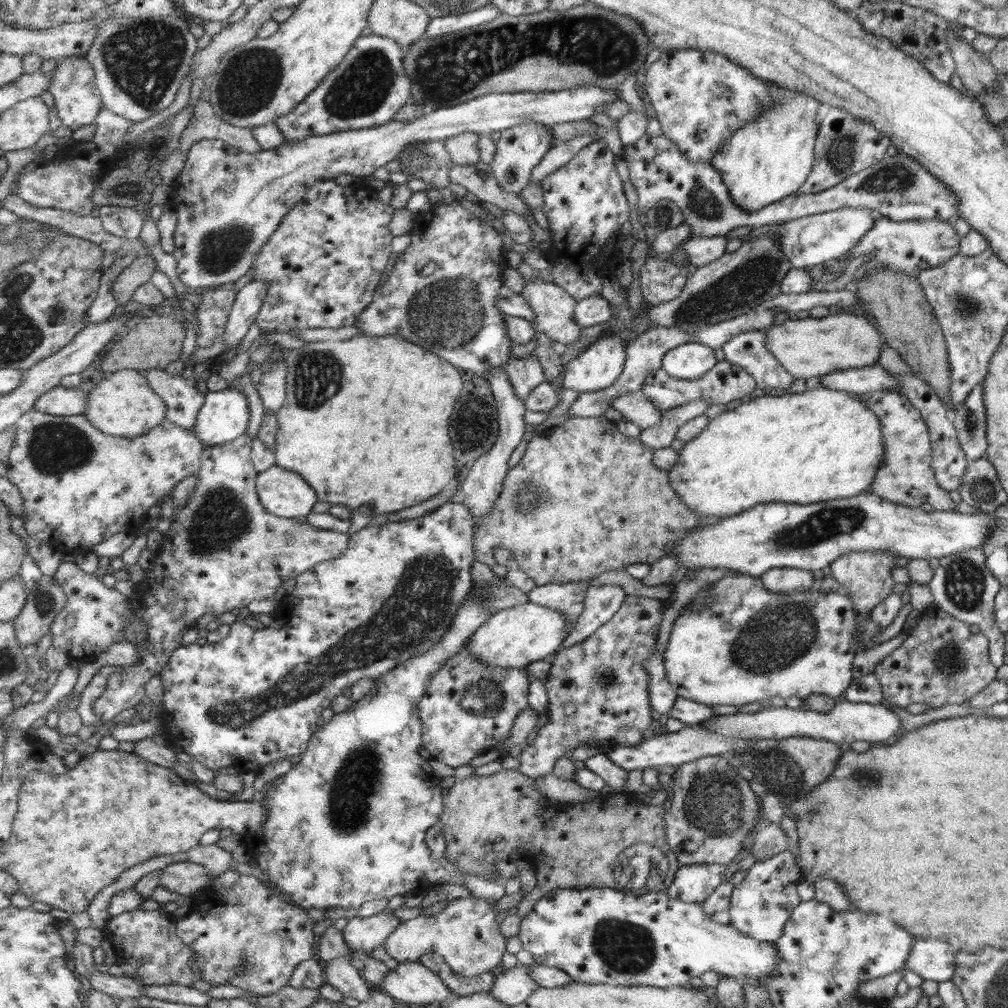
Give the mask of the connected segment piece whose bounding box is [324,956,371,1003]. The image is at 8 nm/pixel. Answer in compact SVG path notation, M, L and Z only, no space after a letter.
M349 956L326 962L324 967L326 982L343 996L356 999L360 1003L366 1002L371 996L371 990L367 986L368 982L351 964Z

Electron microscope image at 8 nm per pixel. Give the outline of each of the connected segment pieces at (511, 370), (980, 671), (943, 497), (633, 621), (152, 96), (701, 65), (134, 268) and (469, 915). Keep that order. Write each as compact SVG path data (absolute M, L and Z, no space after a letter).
M535 352L522 358L512 358L503 369L508 374L517 396L523 402L539 384L546 381L544 368Z
M935 606L920 611L920 614L921 620L917 622L917 626L909 630L900 646L879 661L871 673L880 684L881 704L887 708L904 708L913 703L927 704L928 708L935 709L944 704L965 703L996 678L996 668L988 659L988 640L971 626L952 618Z
M893 391L857 393L855 395L877 417L880 424L882 442L884 442L882 444L884 453L881 466L877 467L873 482L869 483L869 488L863 490L863 493L877 495L877 497L893 502L895 505L919 507L926 502L933 508L933 511L952 511L955 507L954 502L950 500L949 494L938 486L934 478L934 472L930 465L928 428L919 411L916 411L899 393Z
M629 595L613 619L601 626L595 634L556 653L545 683L550 704L547 712L549 721L519 755L519 769L523 774L535 779L541 774L553 773L557 762L585 741L599 743L606 754L617 744L616 738L625 727L639 729L646 735L654 734L657 717L652 707L648 656L655 650L657 631L661 628L666 607L667 603L661 599Z
M172 15L101 21L86 55L96 71L104 106L123 118L141 122L173 104L197 52L197 38L189 32L187 21Z
M669 49L646 72L646 94L656 111L662 135L679 145L689 162L709 161L721 149L725 139L731 137L746 122L751 122L764 106L772 106L774 98L767 82L753 77L743 67L728 60L725 55L710 50Z
M143 255L134 258L134 261L116 278L113 291L115 299L119 301L119 308L123 308L129 300L134 298L136 290L150 282L153 272L157 270L156 258Z
M469 895L453 899L437 916L418 916L403 921L384 942L386 952L396 962L417 962L424 954L437 953L443 956L457 973L467 977L496 974L500 967L507 937L499 930L496 910L485 898Z

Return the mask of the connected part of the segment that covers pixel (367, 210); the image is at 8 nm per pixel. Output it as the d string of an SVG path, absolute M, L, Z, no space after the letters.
M333 179L317 183L303 200L288 211L280 228L255 257L253 282L265 282L268 297L256 318L264 334L301 334L303 329L341 328L353 326L372 304L381 276L387 270L393 248L393 234L389 230L395 210L379 200L379 185L358 179L350 185L339 185Z

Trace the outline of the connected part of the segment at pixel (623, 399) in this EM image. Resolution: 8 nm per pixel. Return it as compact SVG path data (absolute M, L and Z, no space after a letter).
M633 391L612 400L611 406L641 430L661 422L663 412L643 391Z

